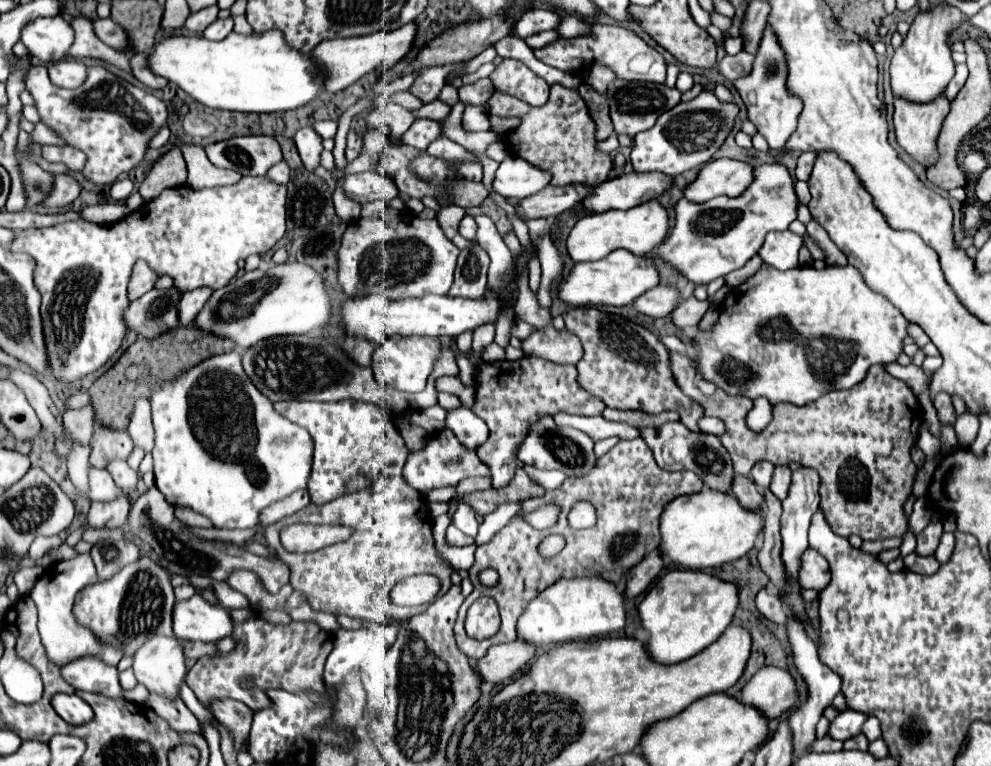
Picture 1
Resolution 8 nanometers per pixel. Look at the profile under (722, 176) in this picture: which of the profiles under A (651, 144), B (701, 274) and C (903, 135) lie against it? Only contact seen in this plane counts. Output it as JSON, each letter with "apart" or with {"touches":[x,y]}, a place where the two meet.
{"A":{"touches":[705,164]},"B":{"touches":[723,195]},"C":"apart"}

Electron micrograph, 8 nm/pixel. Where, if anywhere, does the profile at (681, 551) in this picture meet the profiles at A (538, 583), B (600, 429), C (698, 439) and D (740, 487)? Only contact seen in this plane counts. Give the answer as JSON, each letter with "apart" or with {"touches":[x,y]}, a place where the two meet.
{"A":{"touches":[666,507]},"B":"apart","C":{"touches":[716,489]},"D":{"touches":[742,503]}}

